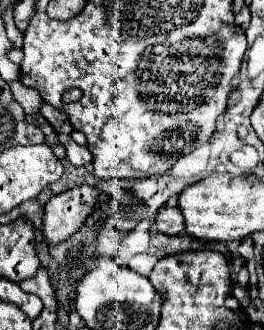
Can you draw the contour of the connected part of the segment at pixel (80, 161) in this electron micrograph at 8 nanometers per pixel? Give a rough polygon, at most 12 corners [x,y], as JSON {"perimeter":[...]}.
{"perimeter":[[60,135],[68,161],[84,167],[92,161],[90,151],[72,141],[70,135]]}

